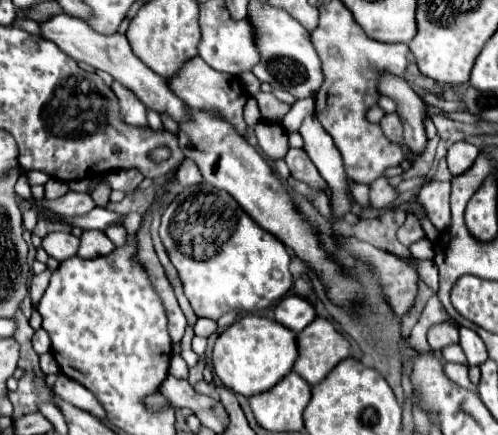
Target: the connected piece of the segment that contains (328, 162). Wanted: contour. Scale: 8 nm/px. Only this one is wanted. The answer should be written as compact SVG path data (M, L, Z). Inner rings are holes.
M314 114L306 116L300 126L300 136L304 138L304 150L308 152L310 160L318 168L320 176L326 180L330 190L334 192L332 198L332 210L338 218L342 218L350 210L350 194L346 184L346 172L342 166L342 156L338 154L338 148L334 146L330 134L322 130L322 124Z

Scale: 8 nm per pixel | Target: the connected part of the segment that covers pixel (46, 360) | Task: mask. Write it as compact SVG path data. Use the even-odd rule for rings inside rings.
M50 352L40 356L40 368L44 370L44 374L56 374L58 372L58 364Z

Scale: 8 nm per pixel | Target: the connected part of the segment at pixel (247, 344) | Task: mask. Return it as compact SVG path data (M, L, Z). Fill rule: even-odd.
M246 314L226 328L214 344L214 372L226 388L242 396L254 396L276 386L294 366L298 358L296 332L278 324L272 318Z

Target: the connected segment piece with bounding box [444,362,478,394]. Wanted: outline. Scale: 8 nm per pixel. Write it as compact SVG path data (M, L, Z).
M446 364L444 366L444 372L446 372L446 376L450 378L450 380L454 380L454 382L458 382L458 386L462 386L462 388L466 388L466 390L472 390L474 394L478 394L478 388L470 382L470 378L468 378L468 366L458 366L458 364Z

